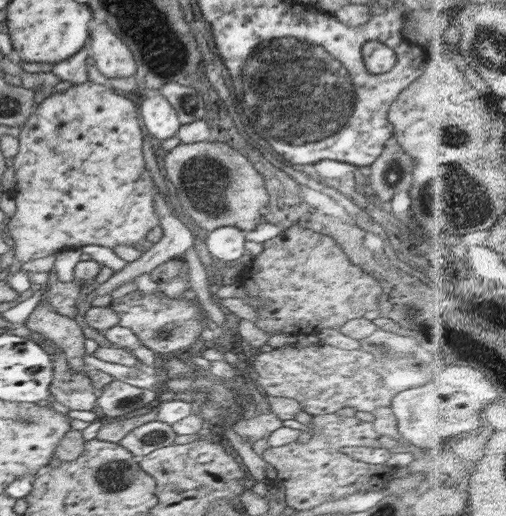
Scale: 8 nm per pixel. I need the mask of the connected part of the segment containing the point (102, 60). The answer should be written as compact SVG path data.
M105 24L97 28L92 25L89 40L90 57L104 77L109 80L134 76L138 64L131 50Z

